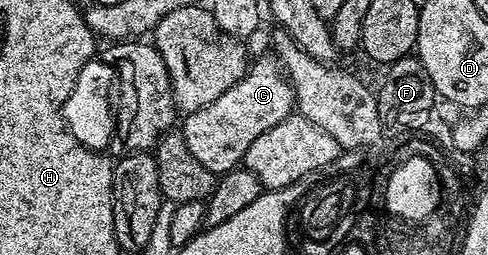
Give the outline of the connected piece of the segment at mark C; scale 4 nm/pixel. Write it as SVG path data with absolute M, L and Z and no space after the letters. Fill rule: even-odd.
M267 53L267 55L260 56L255 63L253 60L247 66L246 76L236 85L232 85L232 89L220 93L220 97L216 97L216 101L212 101L212 105L204 105L204 109L189 112L183 118L186 120L183 121L182 127L180 123L180 133L188 145L188 153L192 153L192 157L196 157L196 161L200 161L200 165L204 165L204 169L208 169L215 177L221 177L224 172L233 171L245 160L248 145L252 145L252 141L256 141L256 137L260 137L260 133L268 133L268 129L272 129L272 125L280 125L280 121L287 119L294 110L294 91L286 72L275 56Z

